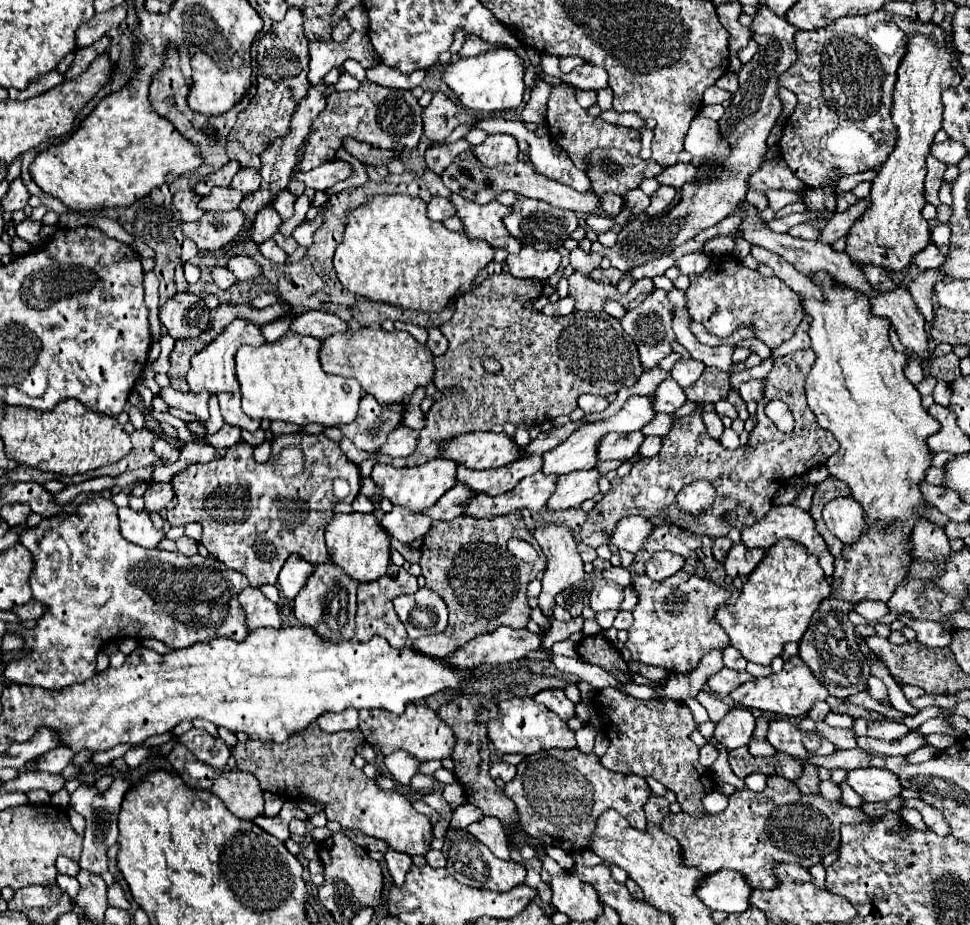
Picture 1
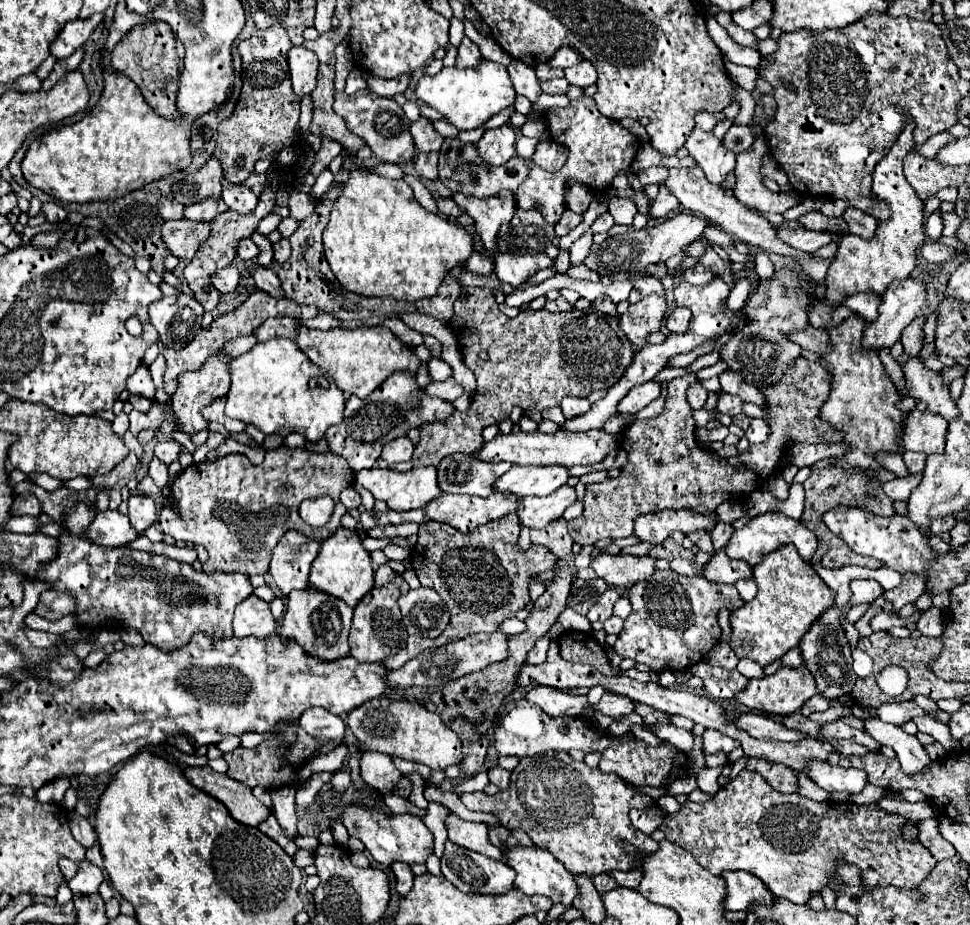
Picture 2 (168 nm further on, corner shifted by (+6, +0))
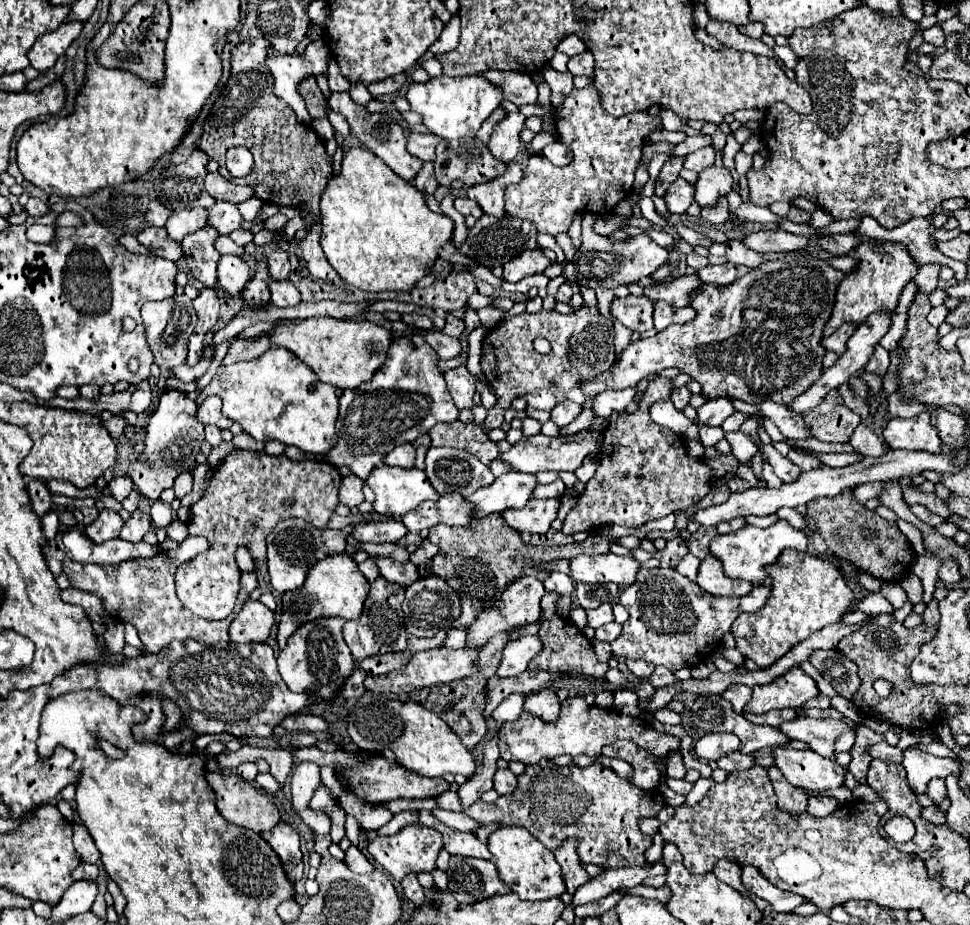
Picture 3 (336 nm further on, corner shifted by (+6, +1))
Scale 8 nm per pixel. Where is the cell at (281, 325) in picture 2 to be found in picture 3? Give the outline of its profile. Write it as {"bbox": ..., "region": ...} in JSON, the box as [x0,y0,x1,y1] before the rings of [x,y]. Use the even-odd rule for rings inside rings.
{"bbox":[223,334,273,364],"region":[[[269,334],[259,336],[259,340],[249,340],[249,338],[237,338],[233,340],[233,344],[229,346],[227,356],[223,358],[223,364],[233,364],[239,360],[251,360],[257,358],[259,354],[263,354],[263,350],[267,346],[273,346],[273,342],[269,342]]]}

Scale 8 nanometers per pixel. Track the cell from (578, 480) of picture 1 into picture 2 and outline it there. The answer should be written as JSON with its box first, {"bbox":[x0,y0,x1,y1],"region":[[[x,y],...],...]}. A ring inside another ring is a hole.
{"bbox":[517,485,577,529],"region":[[[563,485],[555,493],[547,497],[523,497],[521,507],[517,509],[519,523],[529,529],[543,529],[551,521],[557,521],[563,511],[577,501],[575,489],[569,485]]]}

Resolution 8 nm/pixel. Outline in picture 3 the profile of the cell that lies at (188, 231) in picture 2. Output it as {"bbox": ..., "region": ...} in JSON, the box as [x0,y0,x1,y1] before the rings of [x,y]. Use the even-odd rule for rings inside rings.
{"bbox":[137,226,183,262],"region":[[[149,226],[149,228],[145,228],[143,232],[137,234],[137,240],[147,250],[151,250],[155,256],[161,256],[161,258],[167,258],[167,260],[173,260],[173,262],[177,262],[183,256],[181,244],[177,244],[177,240],[169,240],[169,234],[165,232],[165,228]]]}

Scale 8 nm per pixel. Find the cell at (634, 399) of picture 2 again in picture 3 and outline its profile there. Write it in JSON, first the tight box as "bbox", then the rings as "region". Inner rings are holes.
{"bbox":[593,388,637,418],"region":[[[623,388],[623,390],[605,390],[601,392],[595,402],[593,402],[593,410],[595,416],[601,418],[609,418],[613,412],[621,412],[625,410],[637,396],[637,388]]]}

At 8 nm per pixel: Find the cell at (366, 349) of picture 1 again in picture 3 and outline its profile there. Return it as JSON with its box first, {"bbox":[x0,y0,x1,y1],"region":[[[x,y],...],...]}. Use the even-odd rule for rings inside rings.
{"bbox":[271,318,391,390],"region":[[[305,318],[301,324],[277,326],[271,332],[275,346],[289,348],[309,368],[315,370],[321,382],[339,390],[359,388],[373,378],[373,372],[381,368],[391,344],[391,332],[371,320],[339,320],[339,318]]]}

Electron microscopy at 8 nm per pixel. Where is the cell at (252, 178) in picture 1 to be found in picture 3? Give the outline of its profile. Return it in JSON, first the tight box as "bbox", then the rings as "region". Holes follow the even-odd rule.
{"bbox":[209,200,243,234],"region":[[[219,200],[215,206],[209,208],[209,224],[215,226],[221,234],[231,234],[243,224],[243,216],[235,202]]]}

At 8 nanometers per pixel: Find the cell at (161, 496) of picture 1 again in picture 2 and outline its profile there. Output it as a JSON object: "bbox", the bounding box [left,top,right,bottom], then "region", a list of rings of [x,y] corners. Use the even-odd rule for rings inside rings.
{"bbox":[127,495,157,535],"region":[[[133,495],[129,499],[129,513],[127,515],[131,519],[133,529],[141,535],[147,527],[155,525],[155,521],[157,521],[155,501],[151,501],[149,497],[143,497],[143,495]]]}

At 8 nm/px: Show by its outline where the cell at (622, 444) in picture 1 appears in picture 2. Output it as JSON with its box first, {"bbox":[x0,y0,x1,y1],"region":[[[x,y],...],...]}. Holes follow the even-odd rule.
{"bbox":[477,429,619,467],"region":[[[559,429],[551,435],[545,435],[541,431],[535,433],[509,433],[509,435],[497,435],[493,441],[485,443],[479,451],[477,457],[487,463],[499,463],[499,461],[509,461],[515,465],[563,465],[563,467],[573,467],[573,465],[595,465],[603,461],[613,449],[619,447],[619,435],[605,433],[603,429],[593,429],[593,431],[565,431]]]}

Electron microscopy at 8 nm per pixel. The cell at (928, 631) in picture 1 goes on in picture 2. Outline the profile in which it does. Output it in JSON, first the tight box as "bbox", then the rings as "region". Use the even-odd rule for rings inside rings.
{"bbox":[917,607,945,637],"region":[[[929,607],[927,611],[921,611],[921,617],[917,621],[917,629],[921,631],[921,635],[939,637],[943,633],[943,623],[945,623],[943,611],[937,607]]]}

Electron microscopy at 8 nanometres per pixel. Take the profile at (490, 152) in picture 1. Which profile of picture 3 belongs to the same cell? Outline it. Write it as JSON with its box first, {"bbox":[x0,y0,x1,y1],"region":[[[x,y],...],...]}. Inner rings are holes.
{"bbox":[487,112,523,164],"region":[[[509,112],[501,122],[495,124],[487,148],[497,160],[503,160],[505,164],[513,162],[513,158],[519,152],[519,132],[523,128],[523,122],[523,114]]]}

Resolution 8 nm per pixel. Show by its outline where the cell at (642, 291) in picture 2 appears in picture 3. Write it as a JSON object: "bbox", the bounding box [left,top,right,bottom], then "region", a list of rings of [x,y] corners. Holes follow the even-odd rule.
{"bbox":[643,274,701,306],"region":[[[697,274],[691,276],[679,276],[679,278],[669,278],[665,282],[655,282],[651,286],[643,288],[643,294],[651,300],[665,300],[671,306],[685,306],[691,304],[689,294],[693,288],[699,288],[701,280]]]}

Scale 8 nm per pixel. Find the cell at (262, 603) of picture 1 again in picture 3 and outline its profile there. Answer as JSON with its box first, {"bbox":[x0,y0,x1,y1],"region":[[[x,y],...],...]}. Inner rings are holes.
{"bbox":[229,600,275,644],"region":[[[247,600],[241,612],[235,616],[229,628],[229,636],[235,644],[241,642],[265,642],[275,624],[273,612],[259,600]]]}

